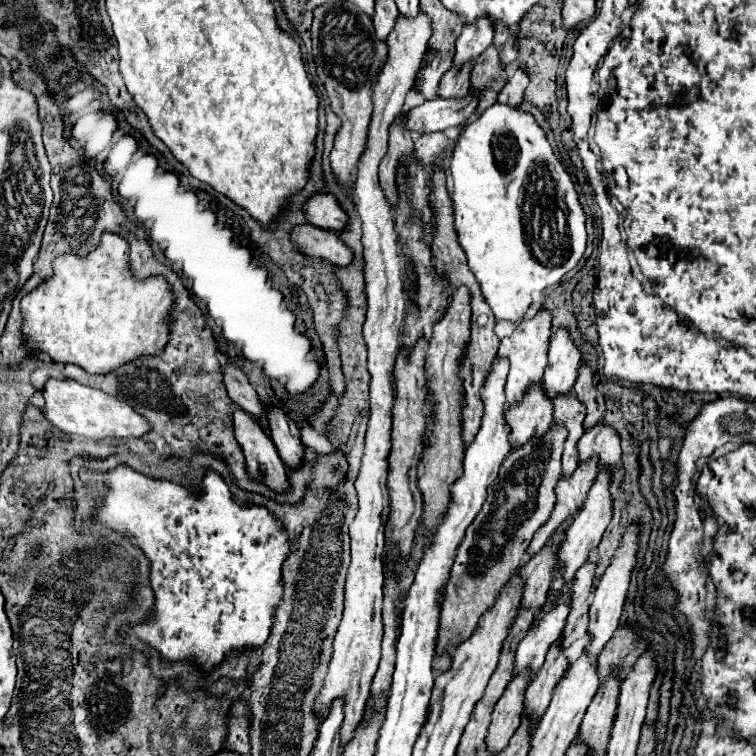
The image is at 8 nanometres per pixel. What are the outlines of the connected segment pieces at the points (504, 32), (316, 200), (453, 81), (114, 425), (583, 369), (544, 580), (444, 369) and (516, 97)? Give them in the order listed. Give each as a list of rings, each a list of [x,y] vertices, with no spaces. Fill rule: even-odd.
[[[502,24],[496,26],[496,36],[494,36],[496,44],[502,44],[504,46],[504,52],[500,54],[502,58],[502,64],[506,66],[508,62],[514,62],[516,60],[516,36]]]
[[[316,192],[306,200],[304,216],[308,224],[324,228],[324,230],[336,230],[336,232],[344,230],[348,222],[348,216],[344,214],[336,198],[326,192]]]
[[[466,64],[464,68],[450,68],[446,76],[440,80],[440,96],[442,98],[466,98],[470,92],[470,68],[472,64]]]
[[[50,378],[42,390],[42,396],[46,400],[46,404],[42,406],[44,418],[66,434],[80,434],[80,436],[100,440],[100,438],[108,438],[108,436],[118,436],[118,438],[142,436],[150,430],[150,424],[138,412],[134,412],[126,402],[116,400],[114,396],[110,396],[102,390],[82,386],[70,378],[66,378],[66,380]]]
[[[582,364],[580,366],[580,374],[578,380],[574,384],[574,396],[586,406],[586,418],[584,418],[584,430],[594,428],[594,424],[598,424],[604,416],[604,396],[594,388],[592,384],[592,370],[590,366]]]
[[[558,532],[554,536],[554,542],[550,542],[542,554],[522,564],[522,578],[526,588],[522,592],[522,602],[518,612],[526,608],[532,608],[532,610],[542,608],[542,604],[546,602],[546,590],[548,590],[552,566],[556,566],[556,548],[560,546],[562,538],[564,538],[564,532]]]
[[[460,286],[452,300],[450,300],[450,306],[444,314],[444,318],[440,322],[434,324],[434,334],[430,338],[430,346],[428,346],[428,354],[426,354],[426,376],[428,376],[428,382],[426,386],[434,392],[434,412],[436,412],[436,424],[432,428],[432,436],[430,436],[430,446],[424,450],[424,456],[422,456],[422,474],[418,478],[418,488],[424,496],[424,514],[422,514],[422,522],[424,526],[428,528],[428,542],[430,544],[430,536],[434,534],[436,526],[440,524],[444,512],[448,510],[448,502],[450,502],[450,490],[448,486],[462,476],[462,458],[464,458],[464,442],[462,442],[462,434],[460,434],[460,400],[462,400],[462,384],[460,384],[460,378],[458,378],[458,362],[460,362],[460,356],[464,354],[464,346],[468,344],[470,340],[470,296],[468,296],[468,290],[464,286]]]
[[[518,68],[516,74],[502,88],[502,92],[498,96],[498,102],[500,104],[506,104],[510,108],[520,108],[520,104],[524,100],[526,86],[528,86],[528,76],[526,76],[526,72],[522,68]]]

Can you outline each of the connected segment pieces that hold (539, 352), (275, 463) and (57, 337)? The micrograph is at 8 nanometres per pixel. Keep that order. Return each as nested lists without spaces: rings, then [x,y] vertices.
[[[536,312],[532,318],[522,320],[512,336],[504,338],[500,342],[498,348],[498,358],[506,358],[510,362],[510,374],[508,374],[508,382],[506,382],[506,402],[508,406],[514,406],[518,402],[522,402],[522,396],[528,392],[528,388],[532,388],[534,384],[538,384],[542,380],[542,372],[546,368],[546,354],[548,354],[548,344],[550,344],[550,312]]]
[[[242,408],[234,410],[234,432],[236,440],[244,450],[246,466],[254,478],[264,480],[272,490],[284,492],[288,488],[288,472],[278,456],[272,440],[260,428],[258,420],[250,420]]]
[[[106,232],[102,236],[100,246],[86,258],[80,260],[78,256],[60,256],[54,260],[54,274],[50,276],[50,280],[32,290],[22,300],[22,332],[26,332],[24,336],[30,344],[30,352],[38,350],[42,354],[48,354],[54,362],[76,364],[88,370],[90,374],[106,374],[124,364],[126,360],[134,360],[142,354],[156,354],[162,348],[162,344],[166,344],[166,316],[170,312],[170,300],[172,294],[162,276],[148,278],[146,282],[134,280],[134,276],[128,270],[126,240]]]

